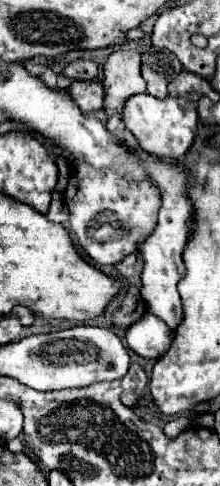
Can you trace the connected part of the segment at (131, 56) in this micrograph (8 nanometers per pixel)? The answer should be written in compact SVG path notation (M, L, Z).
M114 51L104 65L104 109L110 115L120 115L126 97L146 91L146 81L140 73L140 51Z

